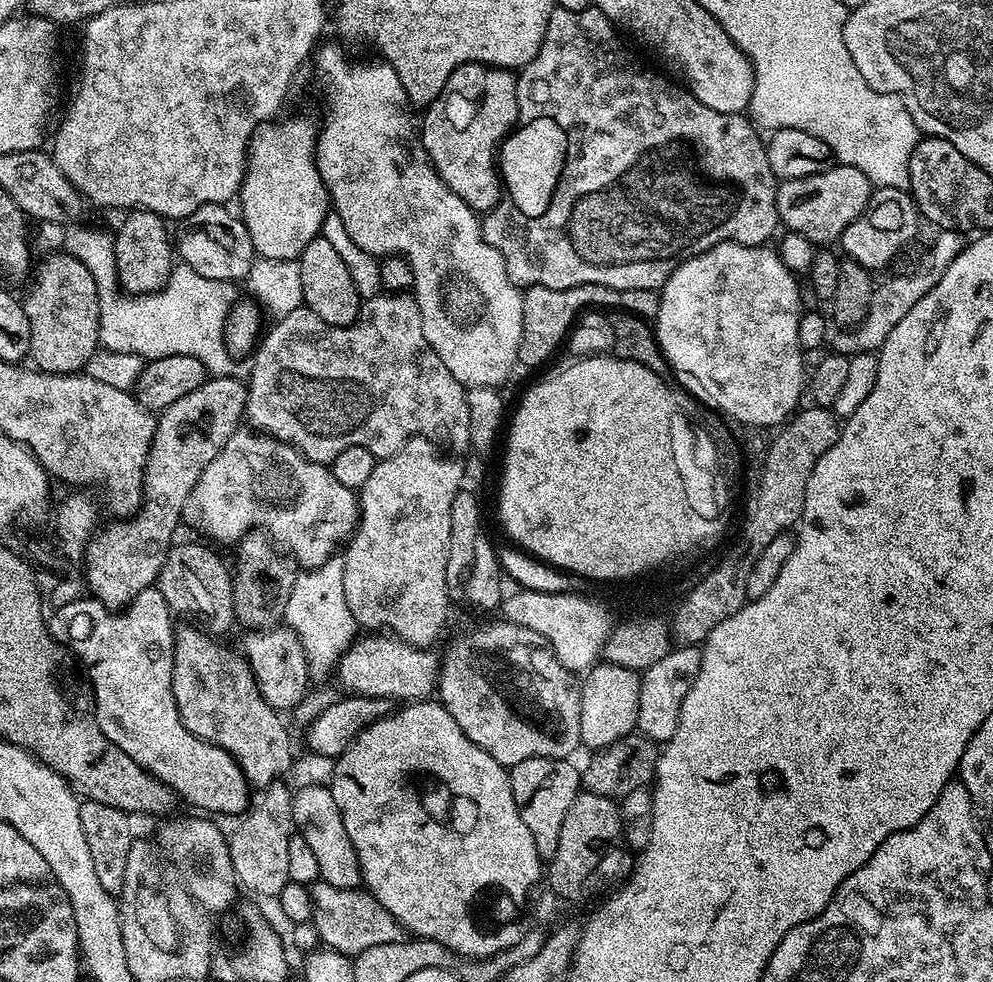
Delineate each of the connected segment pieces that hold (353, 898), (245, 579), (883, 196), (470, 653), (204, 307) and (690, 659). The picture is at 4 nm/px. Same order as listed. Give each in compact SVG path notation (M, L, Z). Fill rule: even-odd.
M317 880L311 885L313 914L311 923L315 925L319 939L333 952L355 957L370 946L398 943L402 940L400 923L372 897L372 893L360 888L339 888L330 886L325 880Z
M247 532L235 545L236 568L232 572L232 605L236 620L245 624L248 630L267 630L277 627L286 614L286 602L294 594L294 582L298 565L291 554L281 550L270 539L267 532Z
M876 188L866 210L840 235L839 247L844 247L843 255L858 262L863 268L877 270L884 268L916 236L916 202L903 188Z
M497 618L465 636L460 636L445 652L438 677L438 700L462 726L462 734L499 764L511 766L526 758L541 756L563 760L571 757L580 743L580 684L573 673L558 662L550 642L534 630Z
M72 226L64 236L63 251L78 258L94 274L100 299L100 343L109 352L134 354L147 362L170 358L174 354L190 354L198 358L212 376L235 376L237 361L224 345L224 323L228 312L237 303L232 292L211 292L211 287L198 285L194 270L173 267L164 287L158 292L129 294L123 291L116 278L116 241L113 233L100 228Z
M676 646L671 652L666 654L666 658L661 658L654 662L654 666L645 668L640 678L640 697L638 698L638 718L636 727L648 739L657 742L667 742L678 727L678 718L682 710L682 702L690 690L690 686L698 678L700 667L702 666L702 651L696 646Z

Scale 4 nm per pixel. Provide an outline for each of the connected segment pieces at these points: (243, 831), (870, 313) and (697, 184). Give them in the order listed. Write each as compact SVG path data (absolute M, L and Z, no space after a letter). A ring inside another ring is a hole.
M279 780L267 786L267 788L261 793L261 800L258 807L256 805L239 821L240 823L234 834L231 833L229 837L229 848L231 850L231 862L235 868L237 881L244 887L244 885L252 892L260 896L271 896L271 898L276 898L279 896L282 888L290 881L289 878L289 847L290 847L290 838L292 835L295 835L295 824L293 822L293 791L284 784L285 781Z
M940 230L935 233L936 241L928 248L928 253L920 260L920 265L913 272L900 272L897 276L892 276L889 280L884 280L875 285L872 289L870 298L870 310L866 310L866 318L851 330L837 331L835 351L840 354L855 354L858 352L876 352L890 338L890 330L902 322L909 312L920 299L946 274L950 262L963 250L966 240L961 233L955 230Z
M595 6L586 10L562 10L553 7L546 22L546 34L538 54L529 64L519 69L516 76L516 101L518 102L518 126L504 137L498 149L498 172L502 177L502 195L496 207L483 217L480 229L502 254L506 262L506 274L510 282L523 290L533 286L573 288L583 284L597 284L618 290L639 288L659 289L670 278L672 271L684 260L702 254L727 240L755 248L767 245L780 224L776 209L777 179L770 170L768 149L761 133L751 119L744 114L722 114L702 106L687 87L673 82L667 75L655 76L644 64L632 57L632 52L620 41L621 33L615 24Z

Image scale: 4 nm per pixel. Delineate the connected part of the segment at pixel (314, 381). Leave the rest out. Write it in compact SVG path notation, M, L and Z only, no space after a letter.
M397 292L395 294L379 294L365 299L360 306L360 317L357 318L350 326L330 326L326 322L322 322L322 318L318 318L318 314L314 314L309 308L303 306L299 308L291 308L285 316L279 317L275 321L276 324L272 329L267 329L266 335L259 341L259 344L254 350L254 355L251 357L252 360L252 373L246 376L246 383L248 386L248 407L246 409L246 420L253 429L259 430L266 436L272 436L276 440L281 440L287 444L294 444L299 452L304 455L307 460L313 460L315 464L326 464L331 465L334 458L338 458L338 454L342 454L342 450L346 450L346 446L366 446L366 450L370 450L370 454L374 454L377 458L383 458L385 456L393 456L395 452L401 448L407 440L412 436L424 436L428 440L432 441L433 444L439 446L445 453L448 454L460 454L456 452L469 451L472 448L470 442L470 406L468 405L468 394L464 385L458 382L458 378L454 378L454 374L450 374L450 370L446 370L446 366L442 362L442 358L438 358L438 354L434 354L434 350L430 346L430 342L426 342L426 334L422 334L422 314L420 313L420 307L416 301L415 295L407 292Z

